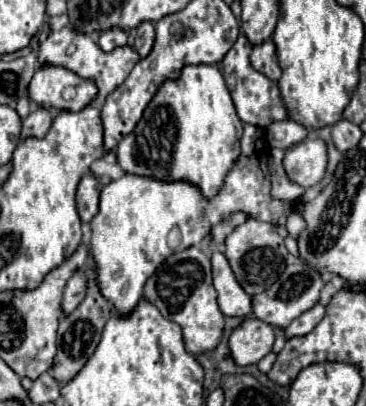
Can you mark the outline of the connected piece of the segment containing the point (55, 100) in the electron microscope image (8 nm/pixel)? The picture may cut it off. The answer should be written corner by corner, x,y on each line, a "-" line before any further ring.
40,65
28,93
36,105
80,111
94,101
96,85
60,65

